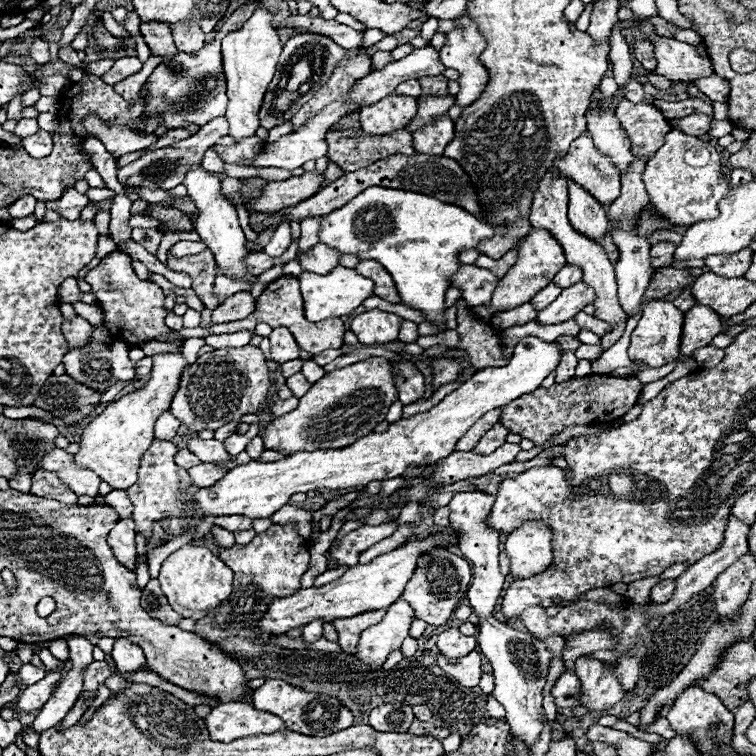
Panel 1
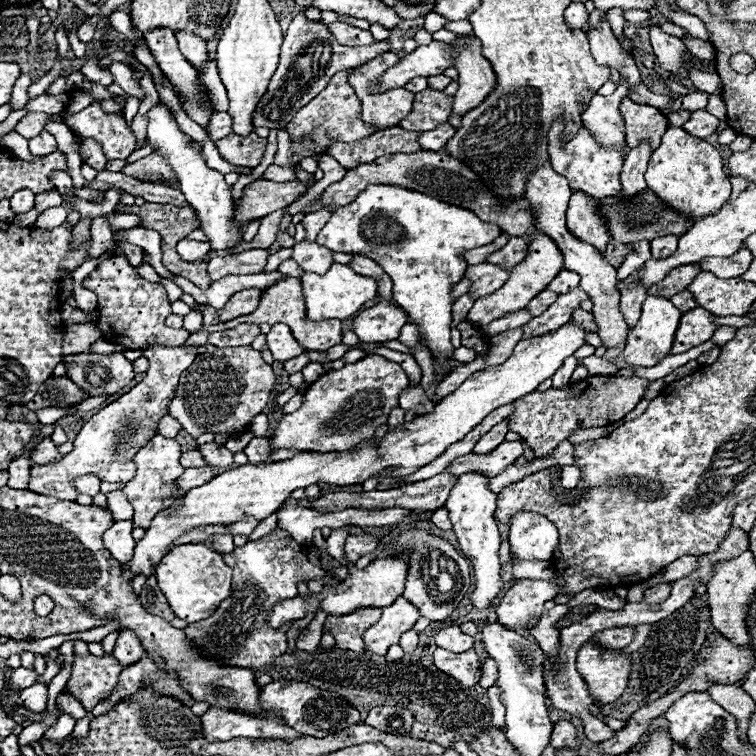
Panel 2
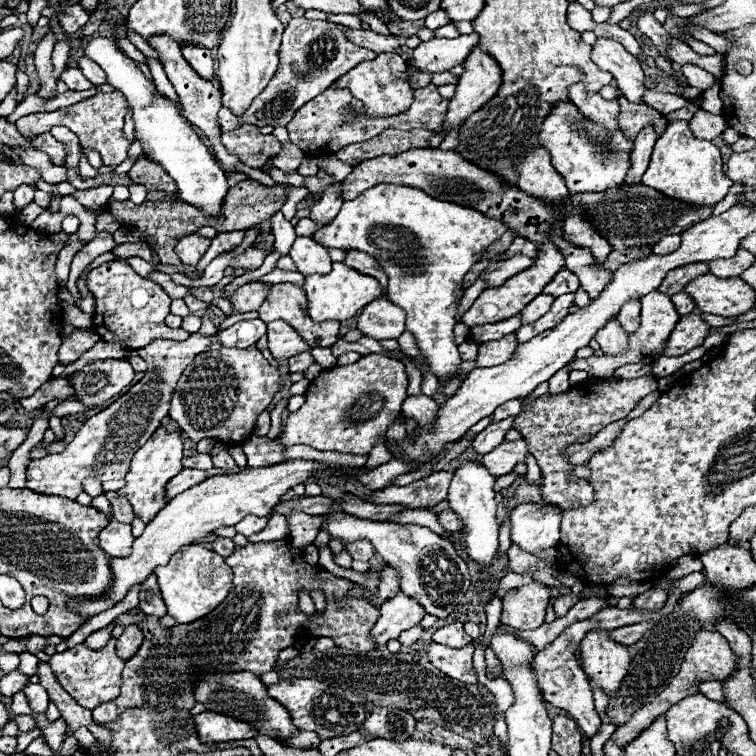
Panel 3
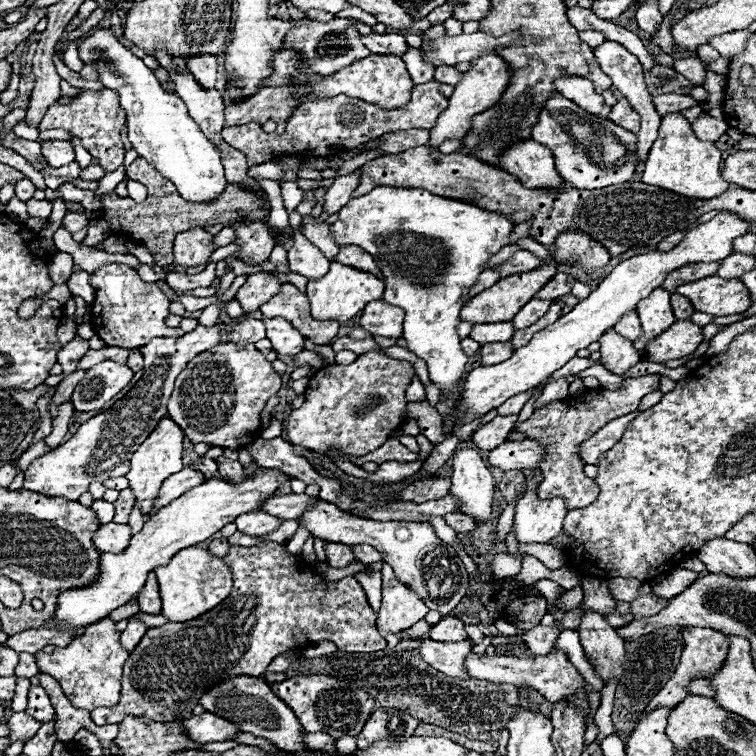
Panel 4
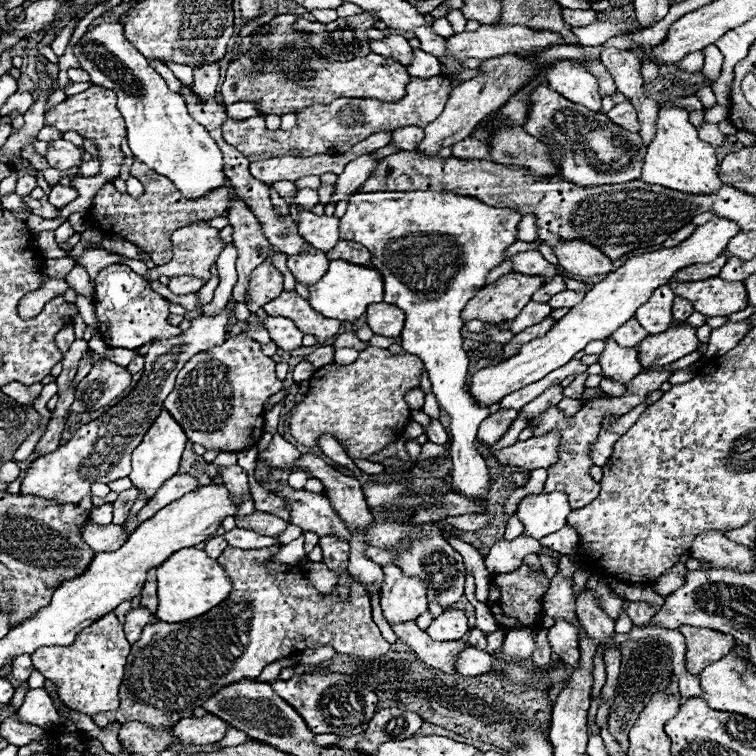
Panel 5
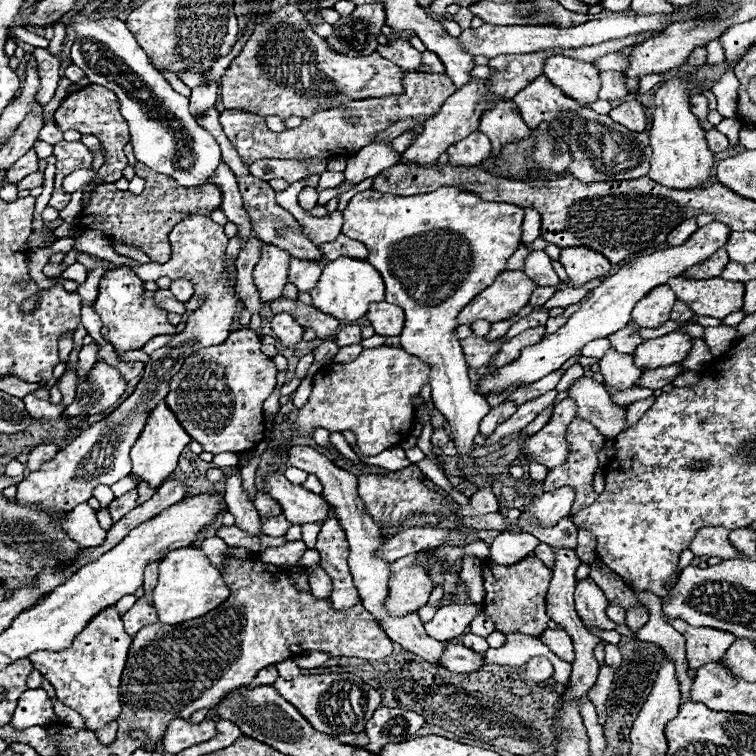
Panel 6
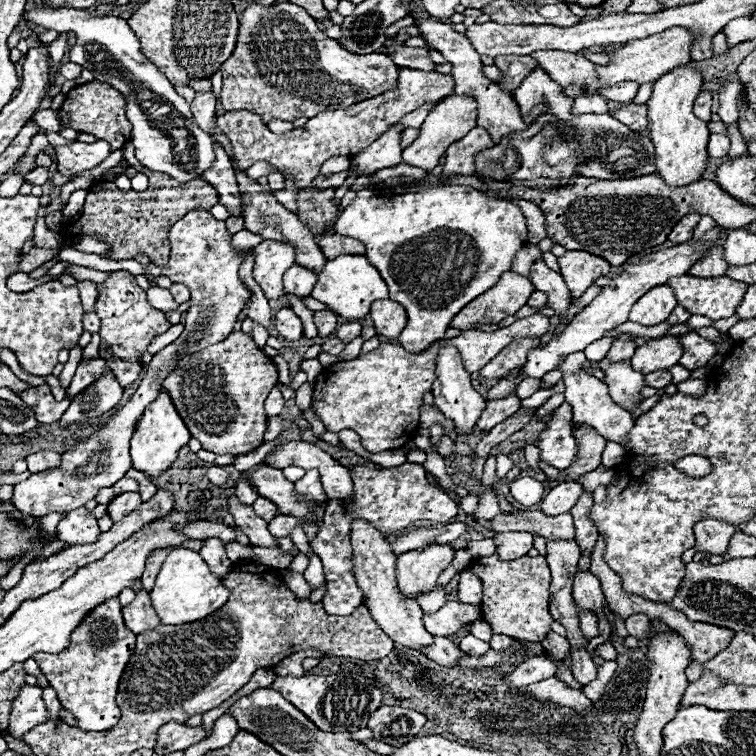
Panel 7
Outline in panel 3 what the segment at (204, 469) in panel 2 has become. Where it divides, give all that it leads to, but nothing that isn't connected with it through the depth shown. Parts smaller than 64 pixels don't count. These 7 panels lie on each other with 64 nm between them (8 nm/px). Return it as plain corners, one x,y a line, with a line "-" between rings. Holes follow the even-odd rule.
184,468
176,478
172,478
166,486
168,498
174,498
176,494
188,490
188,486
196,486
196,482
204,482
208,478
206,470
196,470
196,468

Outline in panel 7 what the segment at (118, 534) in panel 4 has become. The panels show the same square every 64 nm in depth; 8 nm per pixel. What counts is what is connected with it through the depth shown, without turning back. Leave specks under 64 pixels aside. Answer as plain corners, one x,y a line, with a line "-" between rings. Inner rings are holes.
84,506
68,512
58,524
58,538
68,544
92,544
98,536
98,520

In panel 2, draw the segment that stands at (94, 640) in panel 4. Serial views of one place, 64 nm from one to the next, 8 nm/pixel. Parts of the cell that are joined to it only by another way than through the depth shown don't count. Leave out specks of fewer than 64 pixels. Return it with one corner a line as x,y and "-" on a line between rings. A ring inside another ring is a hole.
92,654
84,658
74,658
66,690
70,690
70,694
78,698
82,706
90,712
106,694
112,694
120,670
122,666
112,654
104,654
102,658
96,658

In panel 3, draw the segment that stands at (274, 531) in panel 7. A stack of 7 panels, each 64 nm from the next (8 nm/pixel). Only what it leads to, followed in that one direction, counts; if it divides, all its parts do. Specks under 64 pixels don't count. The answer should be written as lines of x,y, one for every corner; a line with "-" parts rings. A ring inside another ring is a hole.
252,514
248,518
244,518
242,522
238,522
234,528
238,534
244,534
244,536
250,536
254,532
260,532
264,526
266,526
268,518
252,518

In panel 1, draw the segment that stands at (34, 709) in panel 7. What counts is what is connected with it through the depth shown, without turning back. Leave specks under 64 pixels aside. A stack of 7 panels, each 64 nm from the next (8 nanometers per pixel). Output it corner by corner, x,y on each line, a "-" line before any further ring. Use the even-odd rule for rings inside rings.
62,662
58,668
54,668
50,674
46,674
40,682
36,682
34,686
28,686
28,688
22,692
22,696
18,698
18,706
16,706
16,708
18,708
18,710
24,710
24,712
40,710
40,708
46,704
46,700
50,698
54,686
58,684
58,680
60,680
60,676
62,676
62,670
64,670
64,662

